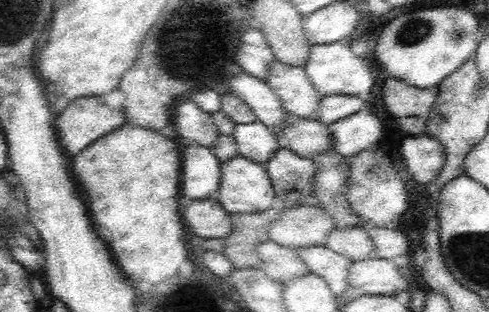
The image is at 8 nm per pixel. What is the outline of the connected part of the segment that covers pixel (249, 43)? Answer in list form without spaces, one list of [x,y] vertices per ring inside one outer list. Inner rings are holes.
[[[257,29],[245,31],[241,37],[239,49],[237,49],[237,59],[235,59],[241,71],[249,73],[255,79],[265,81],[269,75],[269,69],[277,65],[277,57],[273,53],[273,47],[269,45],[265,33]]]

